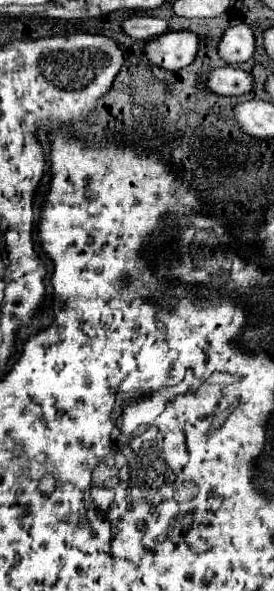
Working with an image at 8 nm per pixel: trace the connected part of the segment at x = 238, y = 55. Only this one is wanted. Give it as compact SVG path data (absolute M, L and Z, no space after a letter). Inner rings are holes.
M246 23L226 29L218 45L218 53L226 63L244 63L254 57L254 51L256 51L254 31Z

